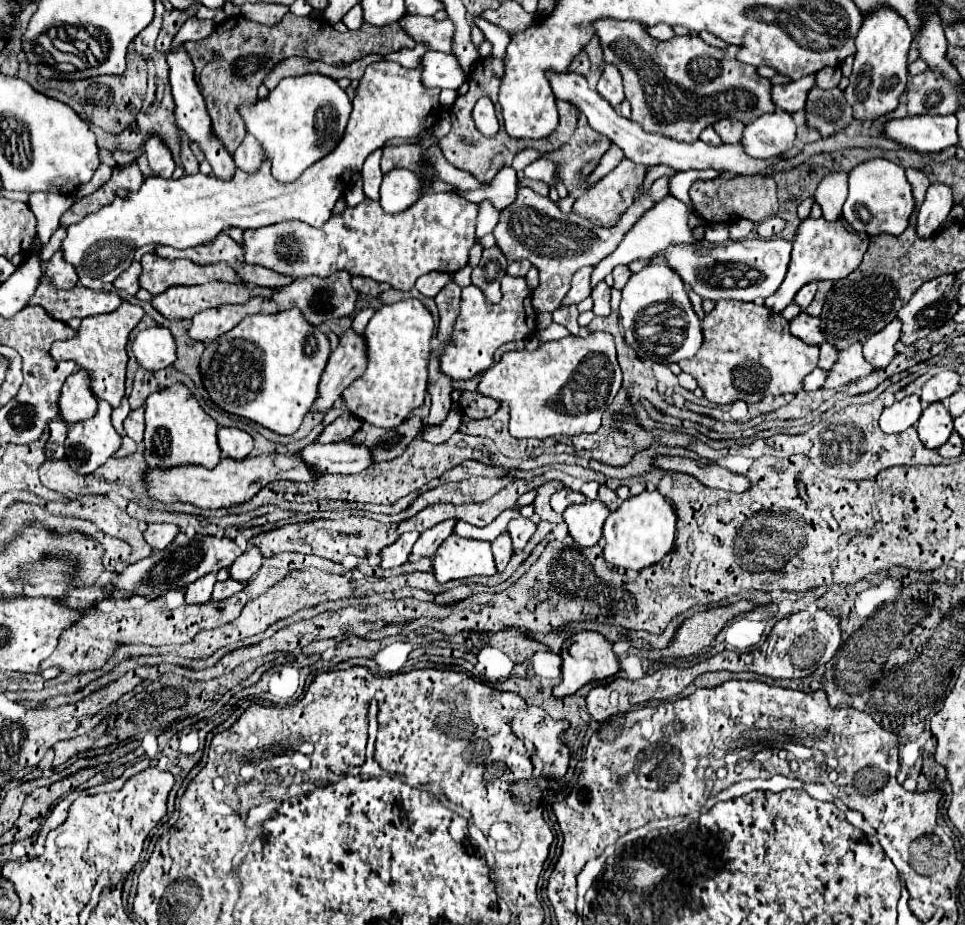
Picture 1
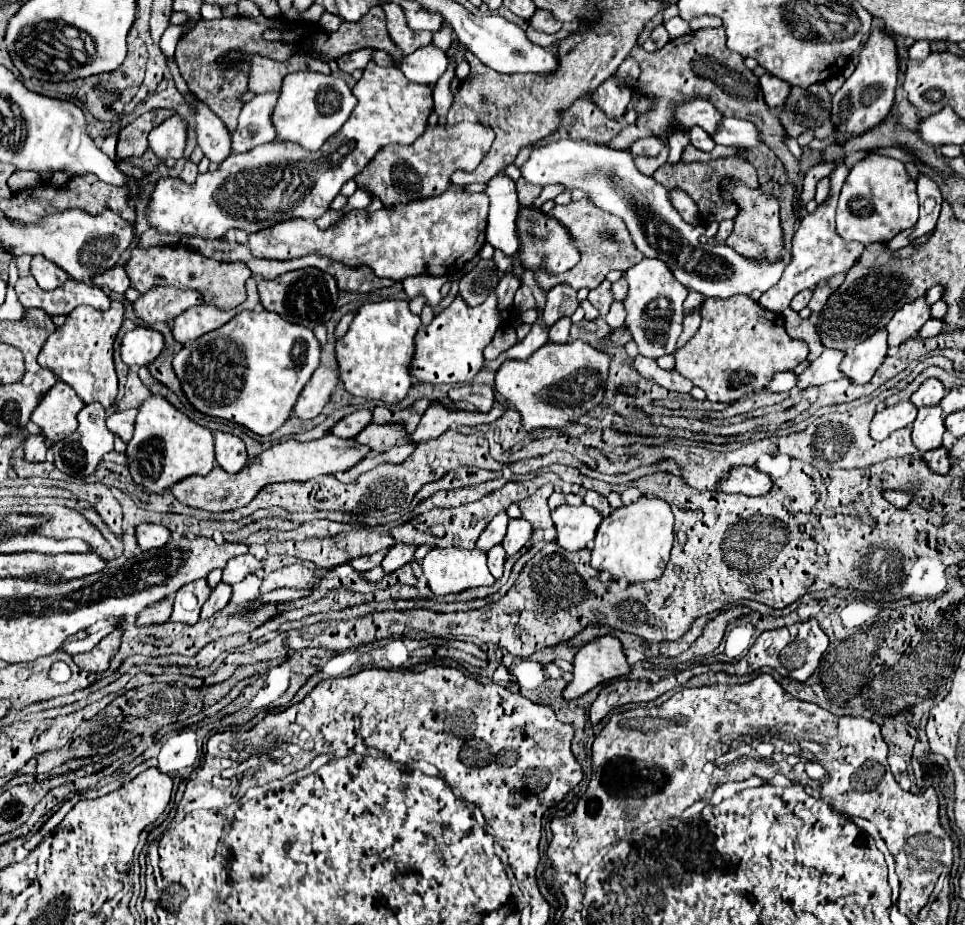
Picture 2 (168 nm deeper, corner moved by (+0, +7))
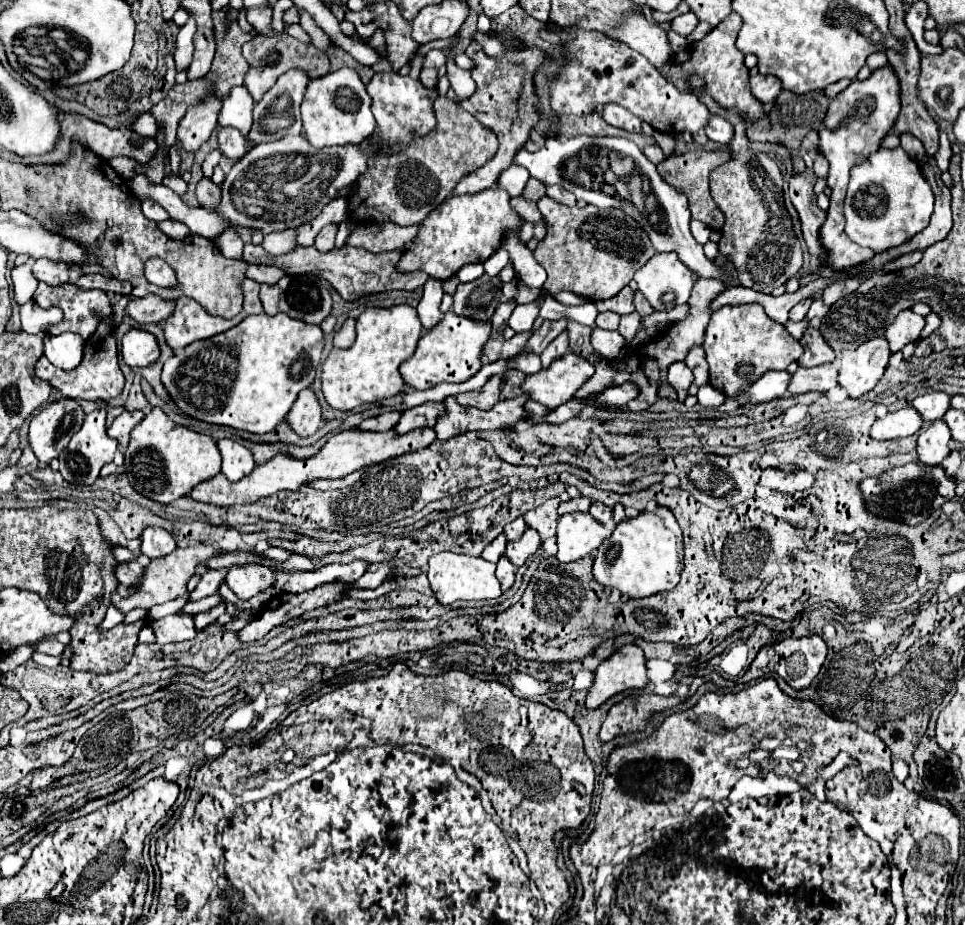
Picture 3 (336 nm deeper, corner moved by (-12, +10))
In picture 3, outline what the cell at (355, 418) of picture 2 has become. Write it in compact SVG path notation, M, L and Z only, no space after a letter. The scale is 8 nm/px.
M393 411L393 413L383 413L383 415L377 415L377 417L371 417L371 419L365 419L359 429L363 431L391 431L401 419L401 413L399 411Z

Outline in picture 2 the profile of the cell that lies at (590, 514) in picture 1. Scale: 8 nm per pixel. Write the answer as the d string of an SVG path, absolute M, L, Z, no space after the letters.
M563 504L551 512L557 528L557 544L565 550L581 550L593 542L603 516L593 506Z

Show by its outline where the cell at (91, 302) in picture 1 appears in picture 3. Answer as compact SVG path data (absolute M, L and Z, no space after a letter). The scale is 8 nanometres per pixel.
M39 283L35 295L33 295L33 301L43 307L43 309L49 309L49 307L59 307L63 311L63 321L61 323L55 323L53 327L49 327L49 335L59 335L63 331L71 331L71 333L77 333L81 335L83 339L91 337L99 325L99 317L107 317L111 315L111 305L109 305L109 299L107 299L107 293L103 291L97 291L97 289L91 289L91 291L83 291L79 287L75 287L73 283L65 283L65 285L59 285L59 287L51 287L51 285L45 285L45 283Z

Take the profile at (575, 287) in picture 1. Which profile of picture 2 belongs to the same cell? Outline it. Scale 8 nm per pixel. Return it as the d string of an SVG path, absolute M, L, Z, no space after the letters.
M557 284L553 290L547 292L547 306L543 312L543 320L547 326L555 324L563 316L571 316L579 306L577 290L565 284Z

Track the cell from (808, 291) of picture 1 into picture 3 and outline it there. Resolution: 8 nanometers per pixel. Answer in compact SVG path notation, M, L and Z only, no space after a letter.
M805 299L805 301L797 303L797 305L789 311L789 321L801 321L801 319L805 319L807 309L809 309L809 305L811 305L811 303L813 303L811 299Z

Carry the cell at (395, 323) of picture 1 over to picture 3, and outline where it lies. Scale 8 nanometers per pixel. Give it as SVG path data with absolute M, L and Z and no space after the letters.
M395 305L389 309L369 307L357 321L357 339L349 349L331 349L321 365L321 391L331 409L351 411L365 403L377 403L385 397L401 393L403 379L399 365L409 359L421 337L421 321L411 305Z

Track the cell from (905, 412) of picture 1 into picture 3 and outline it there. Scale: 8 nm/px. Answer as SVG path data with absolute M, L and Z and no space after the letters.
M905 407L893 413L887 413L883 419L877 419L871 427L871 437L877 441L899 439L917 433L923 427L921 415L913 407Z

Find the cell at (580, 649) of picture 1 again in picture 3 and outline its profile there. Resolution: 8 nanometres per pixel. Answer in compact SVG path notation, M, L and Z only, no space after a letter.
M629 643L605 659L595 671L595 683L589 689L585 705L589 709L601 707L609 697L623 693L627 689L647 687L647 667L643 651Z

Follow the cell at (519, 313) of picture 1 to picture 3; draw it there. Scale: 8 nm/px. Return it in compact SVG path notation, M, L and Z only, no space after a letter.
M447 311L443 319L429 329L429 333L423 333L417 351L413 357L409 357L405 363L401 363L401 377L405 383L413 389L431 389L433 385L441 381L449 383L463 383L469 377L473 377L481 369L481 349L487 343L491 333L491 323L473 321L467 317L453 315L453 311Z

